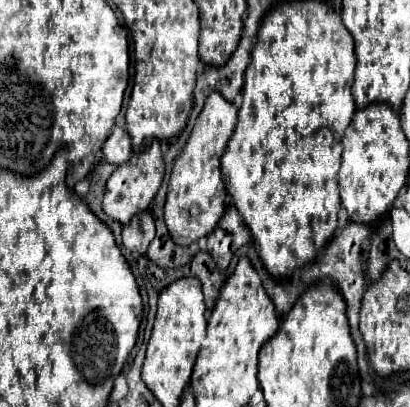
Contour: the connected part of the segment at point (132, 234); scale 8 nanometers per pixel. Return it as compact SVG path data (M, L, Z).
M141 213L131 223L123 225L123 245L135 255L147 255L147 247L155 237L155 223L149 213Z

